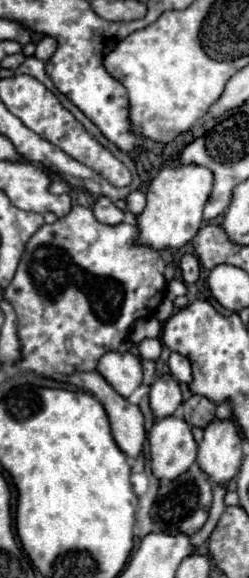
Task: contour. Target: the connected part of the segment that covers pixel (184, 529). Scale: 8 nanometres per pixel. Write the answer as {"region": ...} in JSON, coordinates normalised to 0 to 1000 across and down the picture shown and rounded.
{"region":[[[775,803],[759,810],[759,817],[727,820],[711,830],[687,830],[687,834],[647,830],[639,855],[622,862],[622,879],[606,879],[598,889],[622,903],[631,920],[679,920],[687,927],[711,927],[711,924],[775,927],[831,903],[847,862],[855,862],[855,855],[847,855],[847,834],[831,827],[831,820],[791,803]]]}

